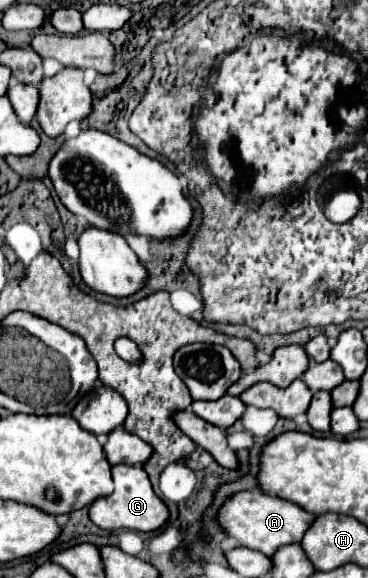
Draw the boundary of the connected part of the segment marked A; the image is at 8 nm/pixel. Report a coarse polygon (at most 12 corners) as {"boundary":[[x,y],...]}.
{"boundary":[[260,491],[218,515],[228,537],[268,557],[300,543],[316,519]]}

